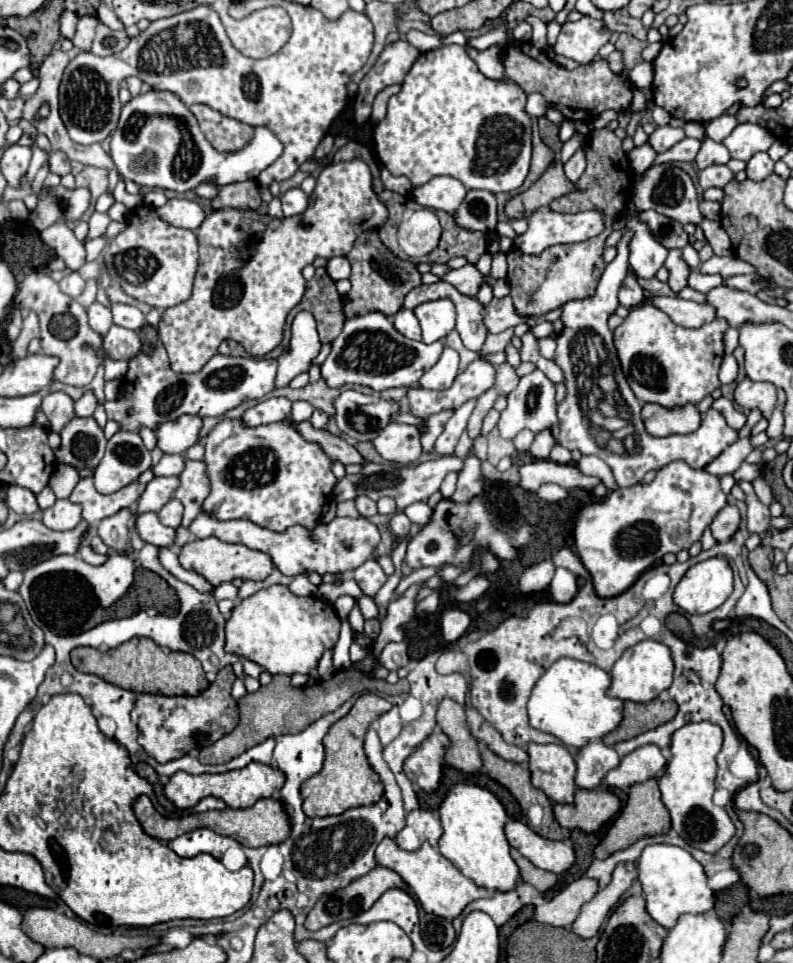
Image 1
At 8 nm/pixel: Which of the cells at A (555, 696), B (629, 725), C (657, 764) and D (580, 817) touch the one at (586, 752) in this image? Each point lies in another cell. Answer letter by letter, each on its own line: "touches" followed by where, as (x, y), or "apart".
A: touches (589, 742)
B: touches (605, 743)
C: touches (610, 770)
D: touches (588, 788)

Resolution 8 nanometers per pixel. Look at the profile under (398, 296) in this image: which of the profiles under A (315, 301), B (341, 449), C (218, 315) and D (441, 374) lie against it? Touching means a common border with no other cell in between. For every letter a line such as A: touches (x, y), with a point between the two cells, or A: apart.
A: touches (340, 308)
B: apart
C: touches (357, 237)
D: apart

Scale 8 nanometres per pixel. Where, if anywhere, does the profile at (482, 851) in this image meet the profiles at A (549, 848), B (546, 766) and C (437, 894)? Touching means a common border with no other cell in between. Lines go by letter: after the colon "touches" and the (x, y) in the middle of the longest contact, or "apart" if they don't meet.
A: touches (505, 833)
B: apart
C: touches (462, 872)

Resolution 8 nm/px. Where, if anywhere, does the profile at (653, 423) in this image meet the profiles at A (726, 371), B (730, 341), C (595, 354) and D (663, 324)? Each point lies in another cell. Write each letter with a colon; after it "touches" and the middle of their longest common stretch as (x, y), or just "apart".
A: apart
B: apart
C: touches (668, 434)
D: touches (668, 407)

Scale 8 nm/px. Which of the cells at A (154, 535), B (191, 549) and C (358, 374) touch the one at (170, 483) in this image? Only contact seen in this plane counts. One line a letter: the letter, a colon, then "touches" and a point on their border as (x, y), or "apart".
A: touches (146, 512)
B: apart
C: apart

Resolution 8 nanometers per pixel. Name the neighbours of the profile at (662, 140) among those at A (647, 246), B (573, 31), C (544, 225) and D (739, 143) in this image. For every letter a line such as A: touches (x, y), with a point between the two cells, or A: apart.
A: apart
B: apart
C: apart
D: apart

